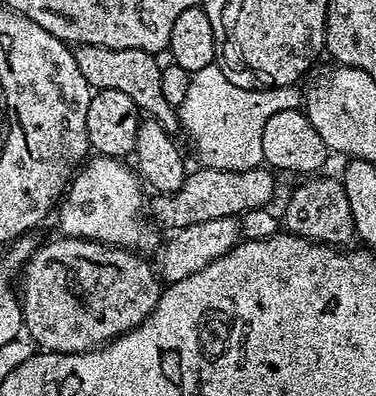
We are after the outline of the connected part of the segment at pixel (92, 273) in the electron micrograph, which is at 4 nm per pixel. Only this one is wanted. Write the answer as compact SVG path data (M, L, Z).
M60 235L57 238L57 241L48 241L45 245L43 242L36 252L24 262L22 272L18 277L18 296L20 306L22 307L22 315L24 316L24 328L27 336L41 350L50 353L85 353L87 349L98 349L100 346L108 344L109 341L113 341L115 337L128 333L135 325L142 324L152 314L162 292L162 282L157 270L149 262L148 266L144 262L147 260L141 254L131 249L120 249L116 245L103 245L100 241L88 241L84 237L66 237Z

